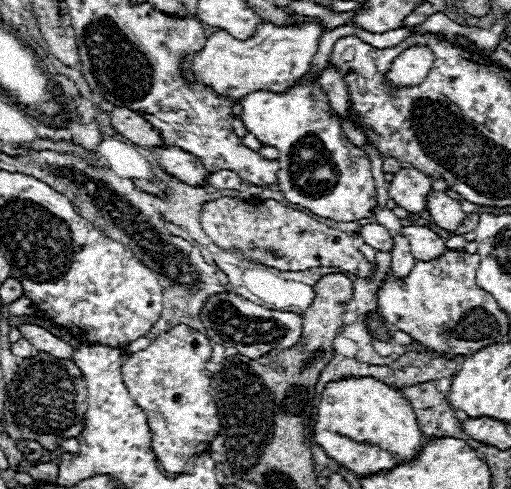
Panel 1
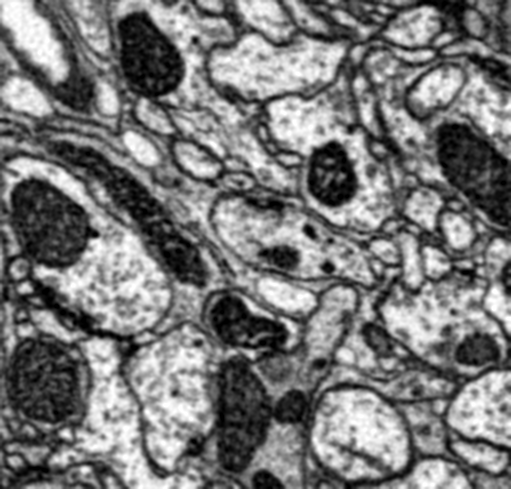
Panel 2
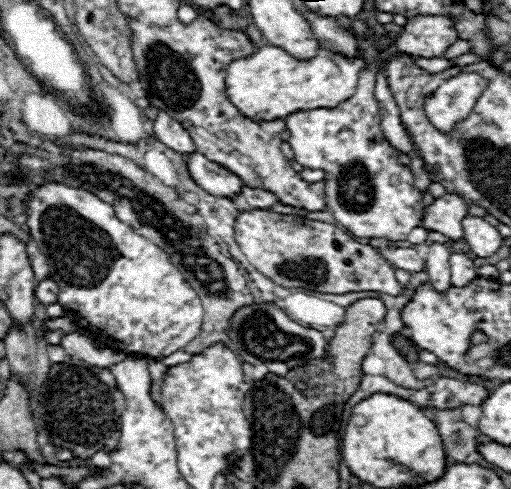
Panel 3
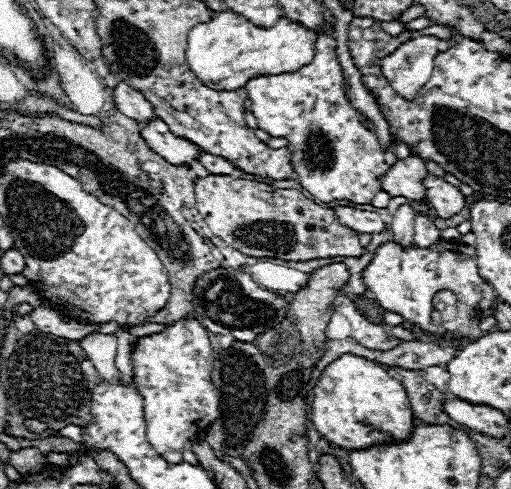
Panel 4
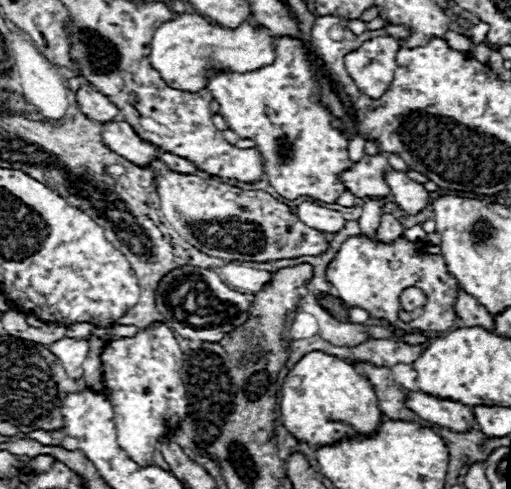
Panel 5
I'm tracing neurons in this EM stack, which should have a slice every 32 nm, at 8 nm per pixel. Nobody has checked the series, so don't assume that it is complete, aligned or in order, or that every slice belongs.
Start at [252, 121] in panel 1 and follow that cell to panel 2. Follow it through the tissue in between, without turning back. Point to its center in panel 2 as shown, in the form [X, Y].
[341, 179]

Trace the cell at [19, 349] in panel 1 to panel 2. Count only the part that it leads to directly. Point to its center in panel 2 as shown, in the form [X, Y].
[26, 330]

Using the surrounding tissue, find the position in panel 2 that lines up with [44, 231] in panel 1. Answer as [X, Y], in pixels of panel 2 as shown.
[59, 215]

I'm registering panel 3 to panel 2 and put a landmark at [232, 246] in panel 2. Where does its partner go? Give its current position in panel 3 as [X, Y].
[260, 262]

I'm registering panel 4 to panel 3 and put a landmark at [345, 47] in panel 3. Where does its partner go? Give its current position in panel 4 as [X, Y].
[305, 12]

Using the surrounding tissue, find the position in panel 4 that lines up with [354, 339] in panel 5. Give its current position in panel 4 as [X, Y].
[385, 340]

